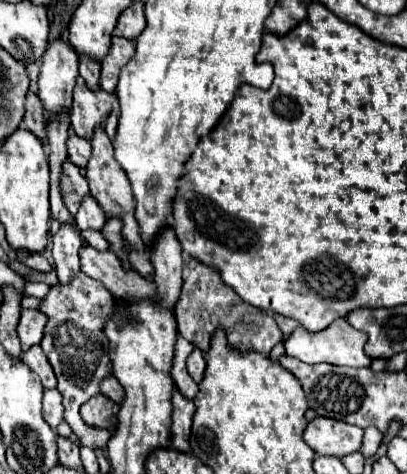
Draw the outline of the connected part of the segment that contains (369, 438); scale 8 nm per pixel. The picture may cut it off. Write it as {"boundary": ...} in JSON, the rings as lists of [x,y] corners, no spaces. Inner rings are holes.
{"boundary":[[[368,427],[368,429],[364,431],[364,439],[362,439],[360,453],[362,453],[364,457],[376,455],[376,451],[378,451],[378,447],[380,447],[380,441],[382,441],[380,431],[376,431],[376,427]]]}

